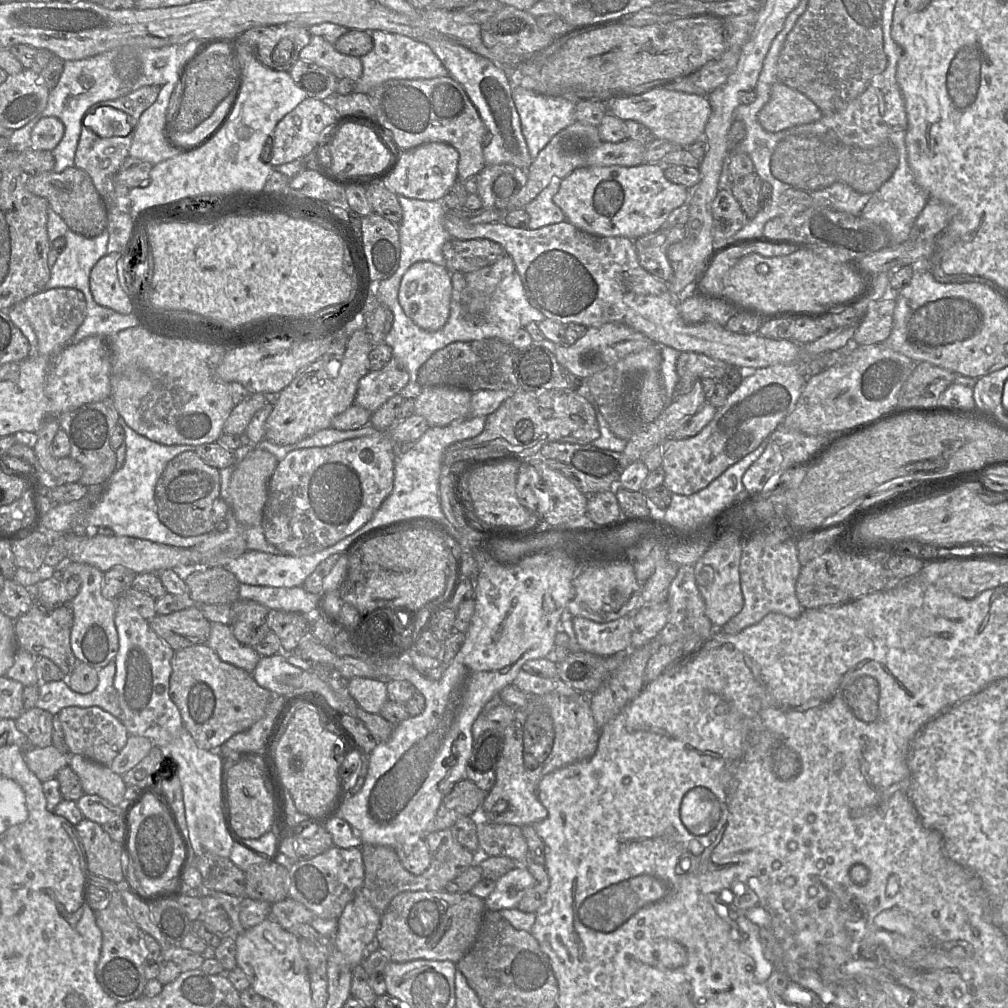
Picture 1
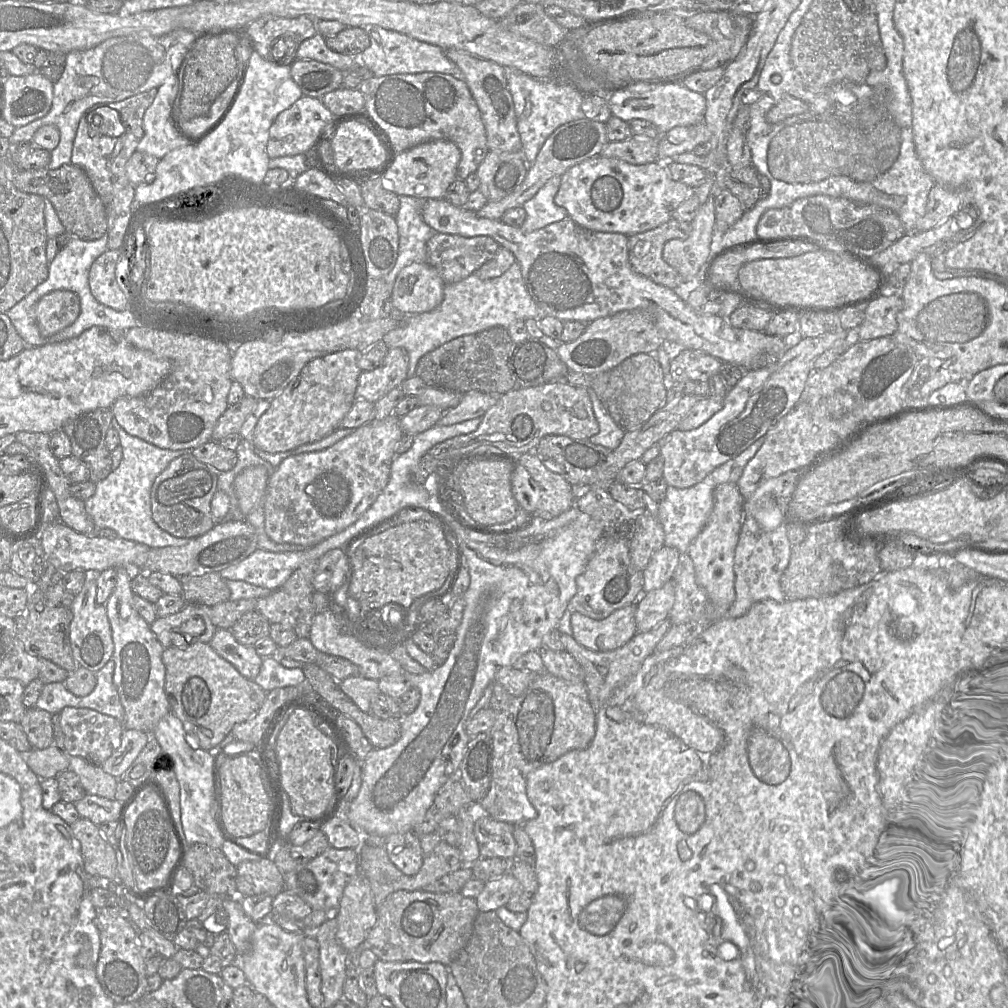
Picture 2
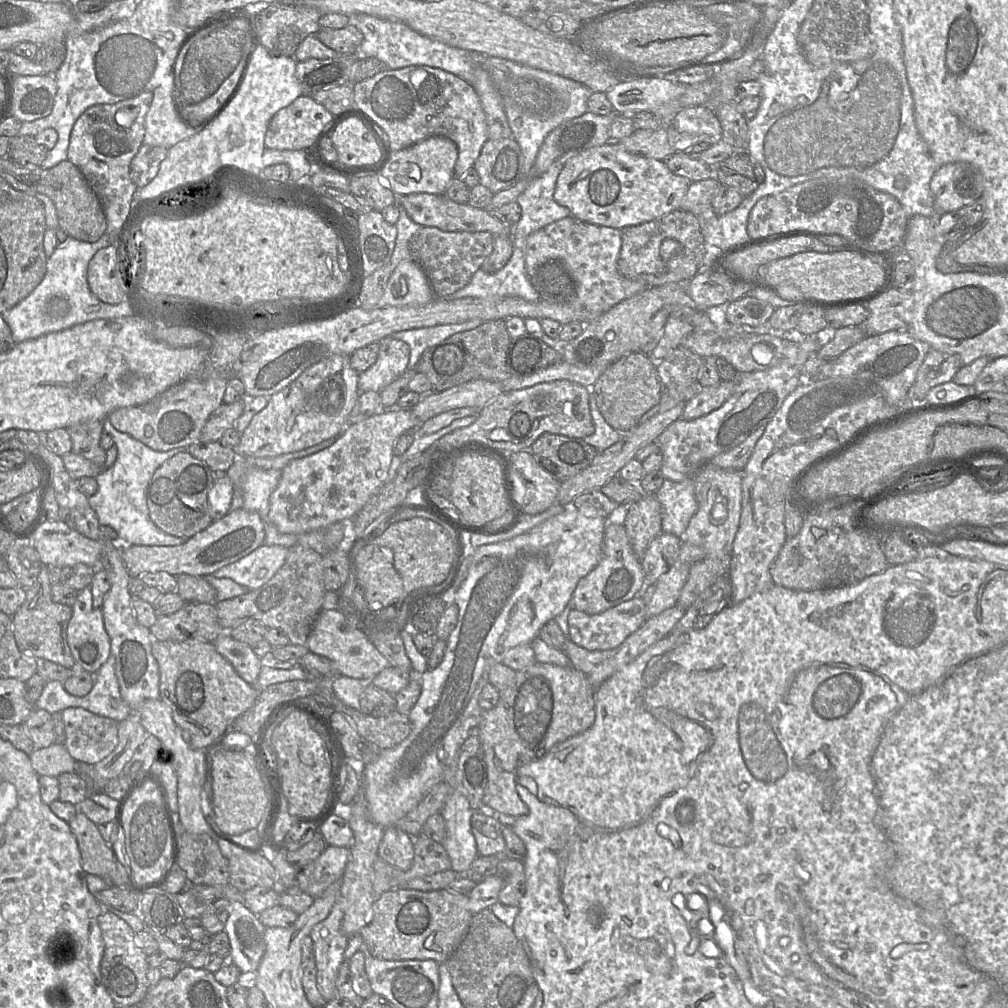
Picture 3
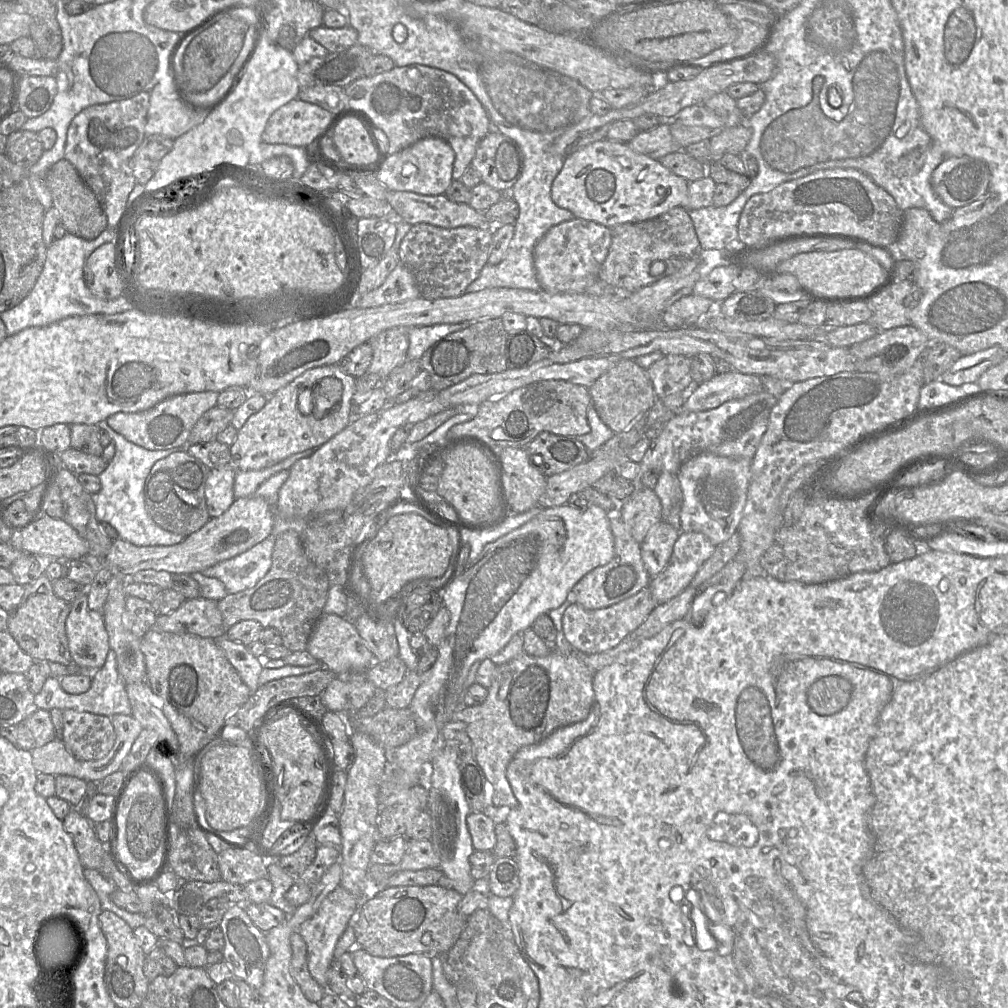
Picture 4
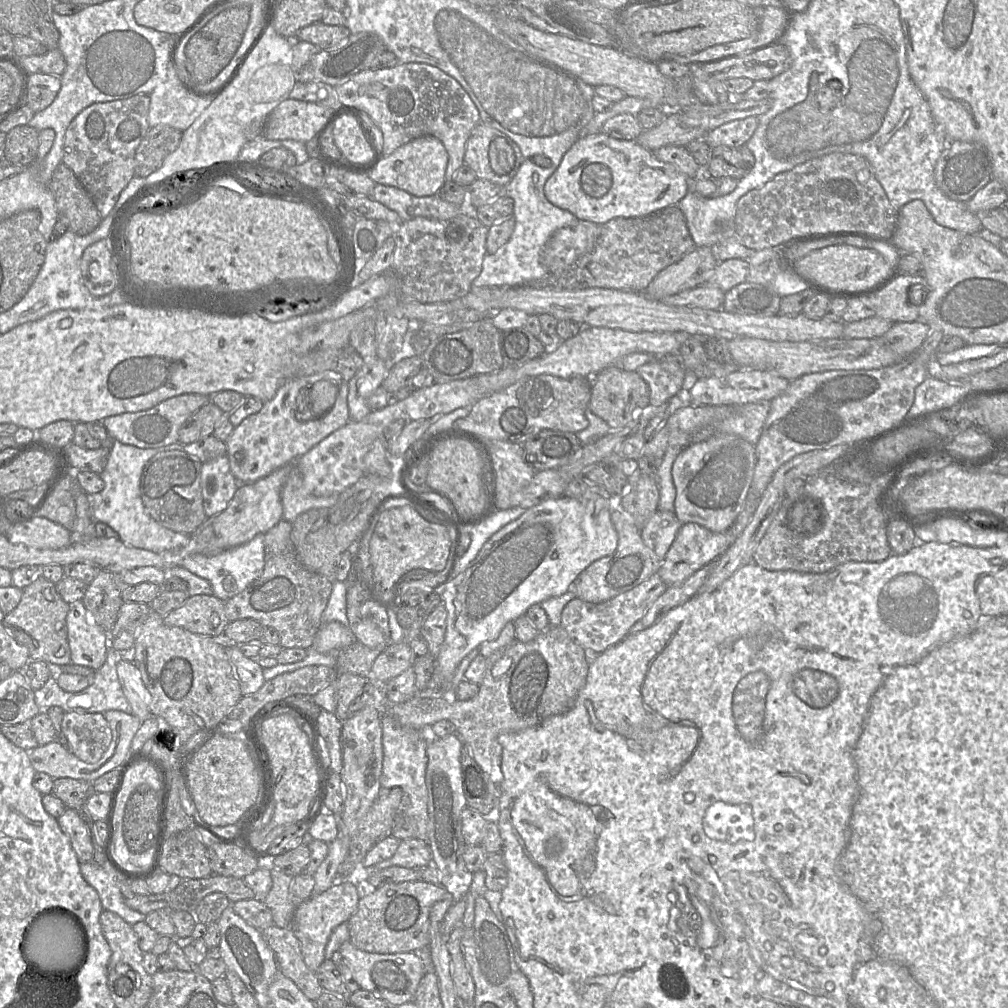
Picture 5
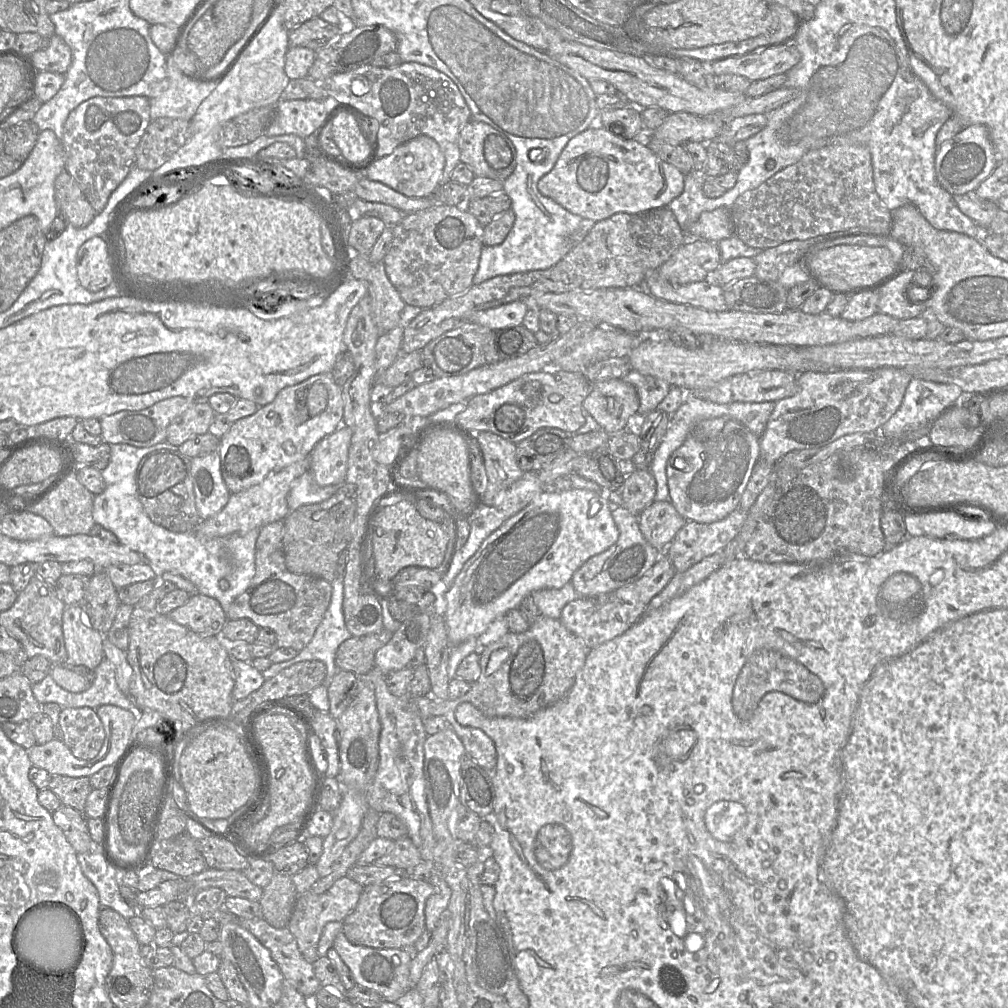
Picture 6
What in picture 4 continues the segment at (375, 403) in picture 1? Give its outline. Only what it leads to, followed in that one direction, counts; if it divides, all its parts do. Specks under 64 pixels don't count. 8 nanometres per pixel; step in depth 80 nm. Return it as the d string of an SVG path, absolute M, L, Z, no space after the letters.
M391 328L370 340L373 359L368 373L378 375L382 380L385 380L395 368L407 361L408 329L410 328Z

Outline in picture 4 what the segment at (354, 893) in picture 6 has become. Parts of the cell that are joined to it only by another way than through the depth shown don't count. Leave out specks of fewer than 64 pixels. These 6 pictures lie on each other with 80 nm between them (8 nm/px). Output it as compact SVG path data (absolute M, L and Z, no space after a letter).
M339 885L326 896L318 911L311 918L303 922L298 929L298 933L307 945L309 972L318 984L325 989L327 971L334 959L335 946L347 926L354 920L357 912L358 902L356 898Z

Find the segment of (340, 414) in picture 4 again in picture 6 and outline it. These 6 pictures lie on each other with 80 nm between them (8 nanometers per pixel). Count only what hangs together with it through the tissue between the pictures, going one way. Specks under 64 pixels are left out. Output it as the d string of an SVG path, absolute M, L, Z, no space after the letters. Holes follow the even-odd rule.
M331 373L317 374L283 388L271 403L260 406L253 415L232 423L229 430L220 438L221 474L228 490L230 493L244 491L261 483L271 473L308 457L316 444L342 425L343 417L343 388L334 382ZM314 383L322 383L326 387L327 407L320 414L298 423L297 393L304 388L310 388Z

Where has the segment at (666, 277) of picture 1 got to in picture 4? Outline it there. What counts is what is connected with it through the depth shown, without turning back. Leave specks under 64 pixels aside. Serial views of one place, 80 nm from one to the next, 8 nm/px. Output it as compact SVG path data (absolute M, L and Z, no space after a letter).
M684 207L645 221L618 224L611 229L611 245L599 278L620 293L631 293L670 275L687 275L699 266L702 248L693 221Z

